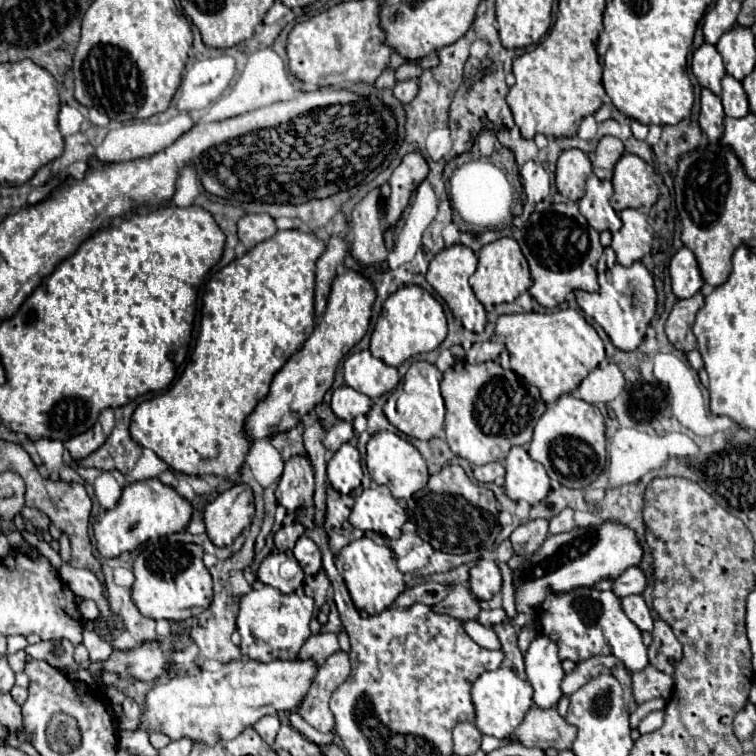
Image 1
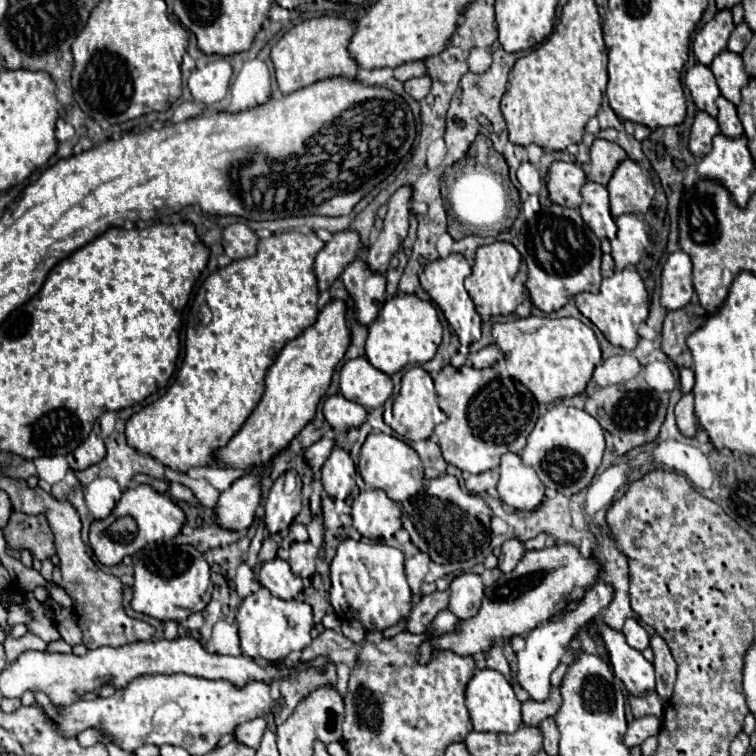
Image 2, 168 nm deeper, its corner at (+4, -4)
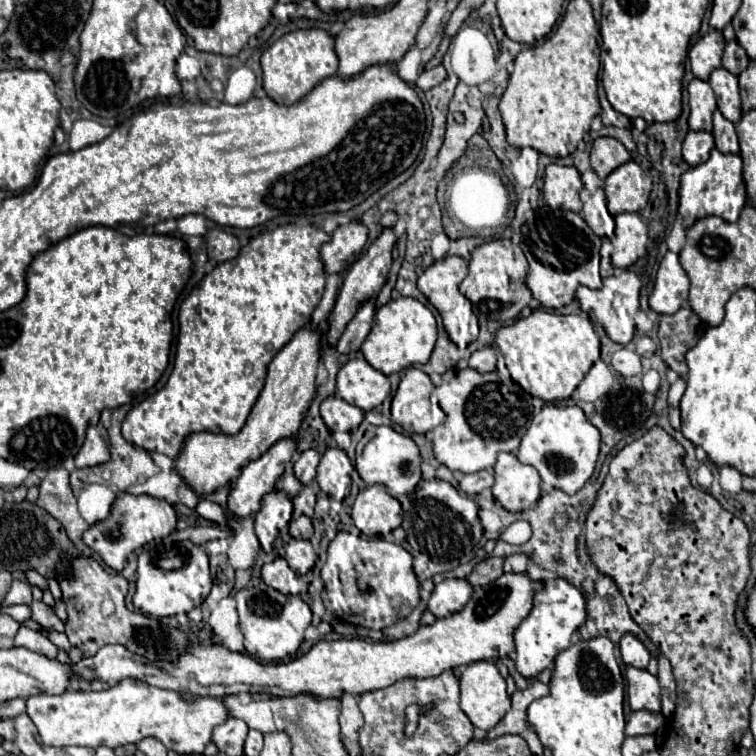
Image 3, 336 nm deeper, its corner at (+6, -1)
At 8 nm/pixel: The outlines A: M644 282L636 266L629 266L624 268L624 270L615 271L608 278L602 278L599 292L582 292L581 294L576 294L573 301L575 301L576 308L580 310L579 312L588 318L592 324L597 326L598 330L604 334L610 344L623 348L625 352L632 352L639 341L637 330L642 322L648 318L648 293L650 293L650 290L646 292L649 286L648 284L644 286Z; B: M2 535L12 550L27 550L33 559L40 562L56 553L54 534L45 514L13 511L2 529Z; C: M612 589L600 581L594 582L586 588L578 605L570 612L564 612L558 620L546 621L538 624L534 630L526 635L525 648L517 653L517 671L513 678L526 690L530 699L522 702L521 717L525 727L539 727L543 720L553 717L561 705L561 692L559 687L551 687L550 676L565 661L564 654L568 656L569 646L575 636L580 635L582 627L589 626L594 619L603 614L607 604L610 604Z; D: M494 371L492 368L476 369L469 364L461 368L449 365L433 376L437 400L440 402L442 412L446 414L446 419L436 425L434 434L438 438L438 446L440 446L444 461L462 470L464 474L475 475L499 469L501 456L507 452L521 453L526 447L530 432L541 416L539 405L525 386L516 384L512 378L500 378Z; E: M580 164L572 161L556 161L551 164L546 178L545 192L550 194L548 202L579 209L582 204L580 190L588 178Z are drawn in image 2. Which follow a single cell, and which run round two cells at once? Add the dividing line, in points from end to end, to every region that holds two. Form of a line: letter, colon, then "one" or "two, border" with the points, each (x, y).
A: one
B: one
C: two, border (551, 687), (545, 699), (530, 699)
D: one
E: one

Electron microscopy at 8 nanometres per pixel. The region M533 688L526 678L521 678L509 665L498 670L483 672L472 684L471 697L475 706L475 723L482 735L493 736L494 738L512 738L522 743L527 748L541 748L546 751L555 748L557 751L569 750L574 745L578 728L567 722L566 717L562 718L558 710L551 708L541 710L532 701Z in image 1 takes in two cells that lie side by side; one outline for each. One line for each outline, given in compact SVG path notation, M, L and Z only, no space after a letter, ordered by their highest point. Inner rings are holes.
M509 665L498 670L483 672L472 684L471 697L475 706L475 723L482 735L494 738L512 738L517 733L527 712L534 705L533 688L526 678L521 678Z
M533 705L512 739L527 748L541 748L542 751L555 748L561 751L572 748L577 732L578 728L567 722L566 717L562 718L558 710L541 710Z

